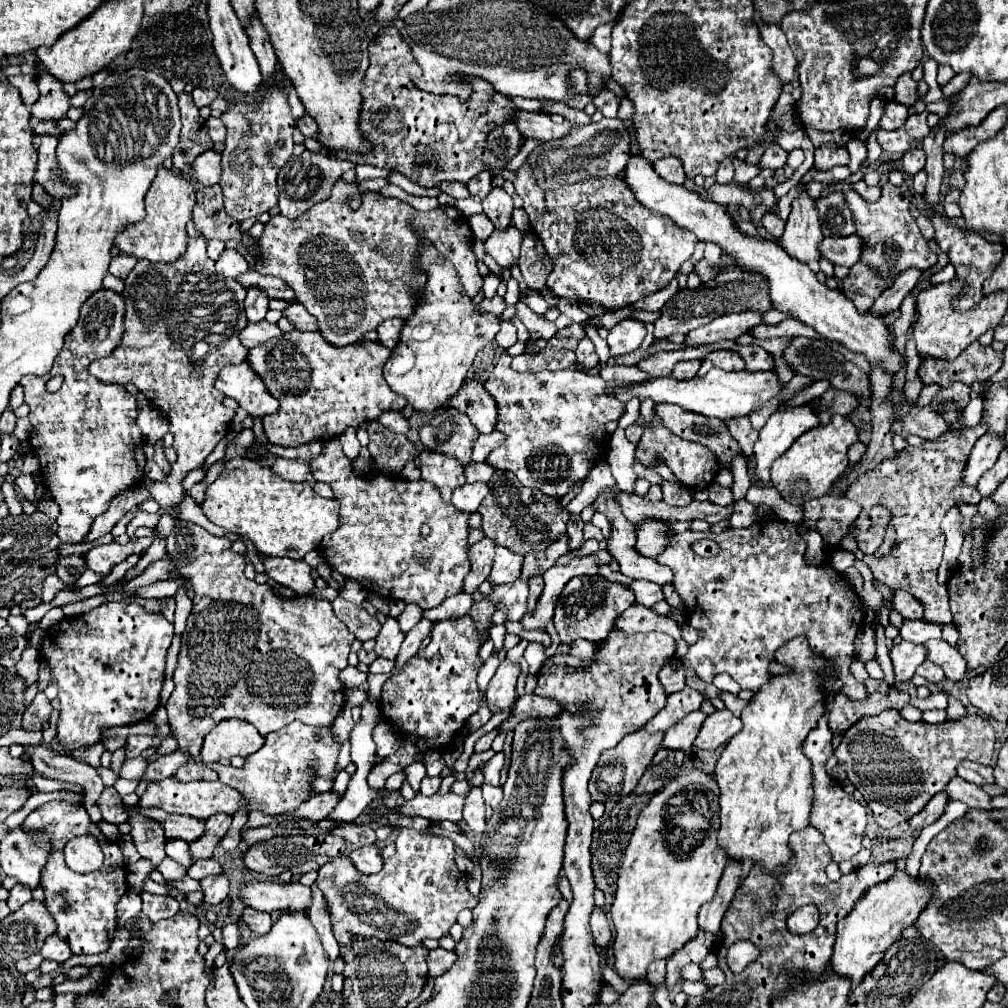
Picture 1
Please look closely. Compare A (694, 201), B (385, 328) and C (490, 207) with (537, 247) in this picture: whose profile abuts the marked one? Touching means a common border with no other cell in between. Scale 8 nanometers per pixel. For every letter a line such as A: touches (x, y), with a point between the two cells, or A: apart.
A: apart
B: apart
C: apart

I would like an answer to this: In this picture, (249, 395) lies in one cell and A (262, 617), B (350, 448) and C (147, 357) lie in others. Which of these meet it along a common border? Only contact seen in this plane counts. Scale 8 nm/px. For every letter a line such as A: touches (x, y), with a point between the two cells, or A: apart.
A: apart
B: apart
C: touches (219, 372)

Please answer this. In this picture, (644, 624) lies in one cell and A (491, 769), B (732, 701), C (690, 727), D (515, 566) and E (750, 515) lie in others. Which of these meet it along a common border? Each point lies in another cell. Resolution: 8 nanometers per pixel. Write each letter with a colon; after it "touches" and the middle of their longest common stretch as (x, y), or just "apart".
A: apart
B: apart
C: apart
D: apart
E: apart

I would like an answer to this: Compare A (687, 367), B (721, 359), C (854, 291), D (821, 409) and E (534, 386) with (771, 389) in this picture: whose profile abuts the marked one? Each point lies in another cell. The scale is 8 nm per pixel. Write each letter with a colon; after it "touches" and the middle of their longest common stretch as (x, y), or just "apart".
A: touches (683, 379)
B: touches (722, 370)
C: apart
D: apart
E: touches (612, 395)

